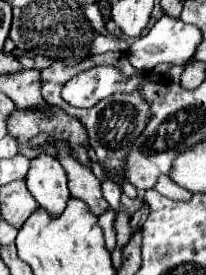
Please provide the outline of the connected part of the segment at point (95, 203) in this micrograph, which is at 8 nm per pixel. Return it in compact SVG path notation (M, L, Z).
M54 142L54 144L60 154L60 164L64 166L64 170L68 174L68 188L72 192L72 198L82 200L94 216L104 214L108 210L108 202L102 198L98 178L92 174L90 168L78 164L72 158L70 148L64 142Z

